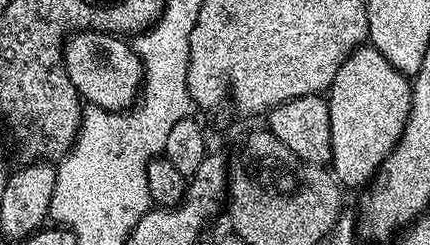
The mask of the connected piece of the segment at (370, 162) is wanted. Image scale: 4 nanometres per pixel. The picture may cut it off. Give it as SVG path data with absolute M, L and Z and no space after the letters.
M359 47L352 55L348 55L348 59L344 59L340 71L336 71L336 79L332 79L326 97L332 131L330 165L339 186L349 190L367 184L368 178L377 170L382 158L394 148L404 131L410 114L411 92L411 78L407 74L398 73L376 48Z

